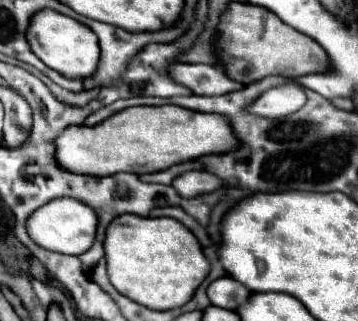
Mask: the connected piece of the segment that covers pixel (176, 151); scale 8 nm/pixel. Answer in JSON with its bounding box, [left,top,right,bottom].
[54,105,236,177]

